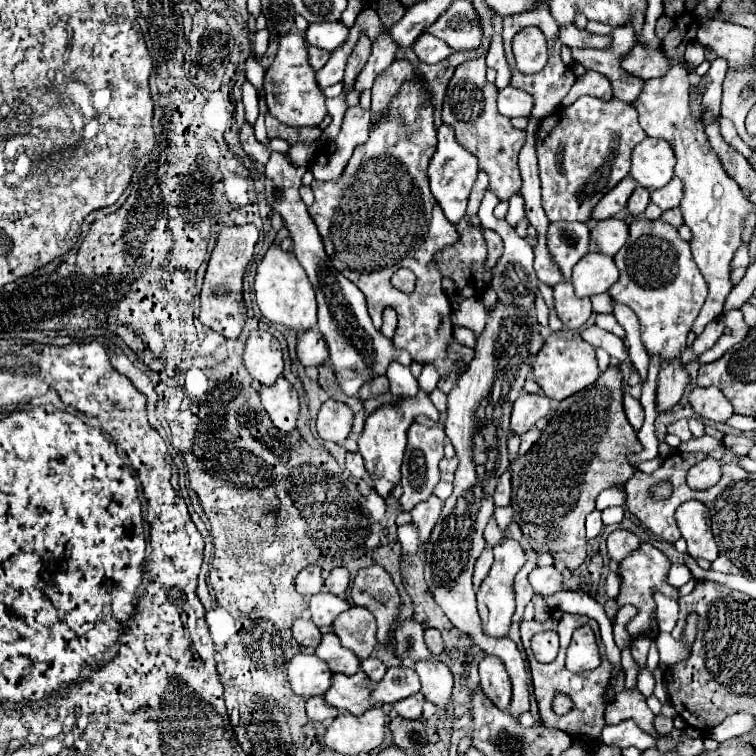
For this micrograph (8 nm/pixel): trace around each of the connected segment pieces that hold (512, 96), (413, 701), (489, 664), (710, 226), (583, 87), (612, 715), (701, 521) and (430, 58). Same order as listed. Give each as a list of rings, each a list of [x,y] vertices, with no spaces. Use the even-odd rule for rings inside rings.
[[[506,87],[498,93],[498,110],[508,118],[530,117],[534,97],[516,87]]]
[[[416,693],[416,695],[410,695],[402,701],[396,701],[392,707],[404,719],[420,719],[422,717],[422,703],[424,703],[424,695]]]
[[[486,655],[480,661],[480,687],[486,693],[486,697],[494,701],[498,709],[508,711],[510,697],[512,697],[512,685],[506,673],[506,667],[498,657]]]
[[[688,11],[682,13],[682,23],[674,23],[674,27],[668,31],[668,35],[660,45],[664,57],[670,63],[668,73],[662,75],[660,79],[644,81],[638,99],[632,103],[640,113],[640,127],[646,131],[646,135],[656,139],[666,139],[672,145],[676,155],[674,173],[684,181],[684,197],[680,209],[684,213],[684,223],[694,233],[694,239],[690,241],[694,261],[708,283],[706,303],[692,325],[692,331],[696,335],[700,335],[704,327],[722,313],[724,297],[732,291],[730,261],[740,245],[740,233],[744,225],[742,219],[746,213],[754,211],[754,205],[748,203],[736,181],[732,181],[724,173],[722,161],[712,151],[702,121],[690,115],[690,81],[688,81],[688,71],[684,67],[684,49],[688,43],[696,39],[698,29],[700,29],[700,19]]]
[[[586,71],[584,75],[580,75],[576,79],[576,83],[570,89],[570,93],[564,97],[562,105],[572,105],[572,101],[576,101],[580,95],[586,95],[586,93],[590,93],[592,97],[608,101],[612,97],[612,85],[602,73]]]
[[[620,691],[620,693],[616,693],[614,699],[606,705],[604,719],[606,719],[608,725],[616,725],[616,723],[620,723],[624,719],[632,719],[646,733],[654,733],[656,739],[660,737],[652,727],[654,713],[648,709],[646,699],[644,699],[644,695],[640,691]]]
[[[686,501],[676,509],[676,521],[682,537],[688,543],[688,555],[694,559],[714,561],[718,557],[718,547],[708,519],[708,507],[700,501]]]
[[[430,33],[420,35],[416,39],[416,43],[412,45],[412,49],[418,55],[418,59],[424,61],[424,63],[440,63],[440,61],[444,61],[452,55],[452,49],[444,41],[436,39]]]

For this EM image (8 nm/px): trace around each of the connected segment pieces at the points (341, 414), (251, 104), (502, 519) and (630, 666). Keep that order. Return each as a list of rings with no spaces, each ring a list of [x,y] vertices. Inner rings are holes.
[[[328,399],[316,419],[318,435],[326,441],[334,441],[342,445],[352,429],[352,411],[348,405]]]
[[[248,81],[244,83],[244,89],[242,89],[242,101],[246,107],[246,123],[254,125],[254,121],[258,117],[258,93],[252,87],[252,83],[248,83]]]
[[[510,507],[496,509],[496,511],[494,511],[494,519],[496,519],[498,527],[500,527],[502,531],[506,531],[506,529],[508,529],[508,525],[512,523],[512,509],[510,509]]]
[[[630,648],[621,650],[621,665],[625,673],[625,689],[635,688],[639,667],[632,658]]]

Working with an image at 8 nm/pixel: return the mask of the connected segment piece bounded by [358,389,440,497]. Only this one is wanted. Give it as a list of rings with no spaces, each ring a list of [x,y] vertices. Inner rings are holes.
[[[422,389],[418,391],[416,397],[404,395],[396,405],[392,405],[392,409],[376,409],[374,413],[366,417],[366,425],[358,439],[358,447],[360,447],[360,455],[364,457],[364,465],[370,473],[372,485],[376,493],[382,497],[390,495],[394,485],[400,481],[400,465],[402,465],[402,457],[406,449],[406,431],[410,429],[410,425],[414,423],[418,415],[426,415],[435,421],[440,419],[438,409],[432,405],[432,401],[428,399],[428,393]]]

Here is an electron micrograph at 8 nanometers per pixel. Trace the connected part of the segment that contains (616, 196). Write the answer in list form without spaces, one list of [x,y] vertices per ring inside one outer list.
[[[628,175],[624,181],[620,181],[620,185],[616,185],[616,189],[612,189],[606,197],[602,197],[602,201],[592,209],[590,221],[614,217],[628,203],[628,197],[632,195],[634,189],[636,189],[636,181],[632,181],[632,177]]]

